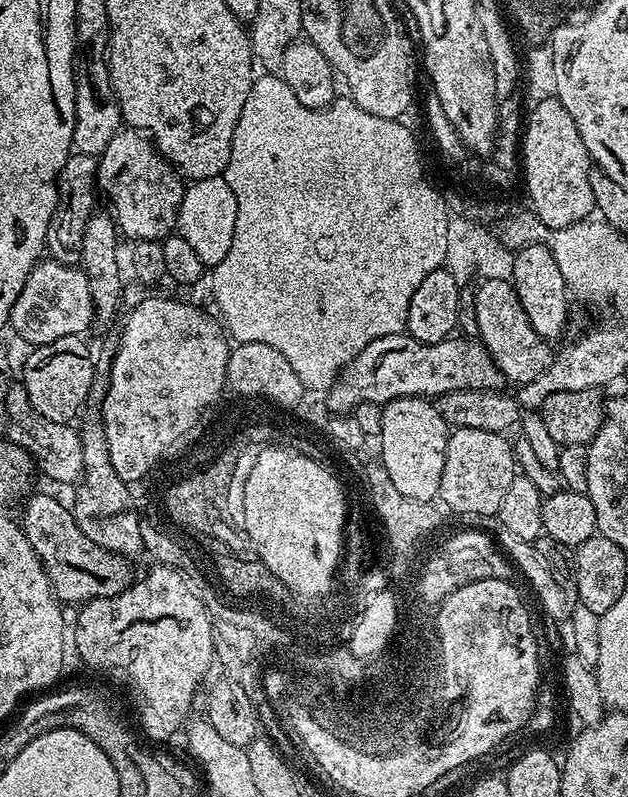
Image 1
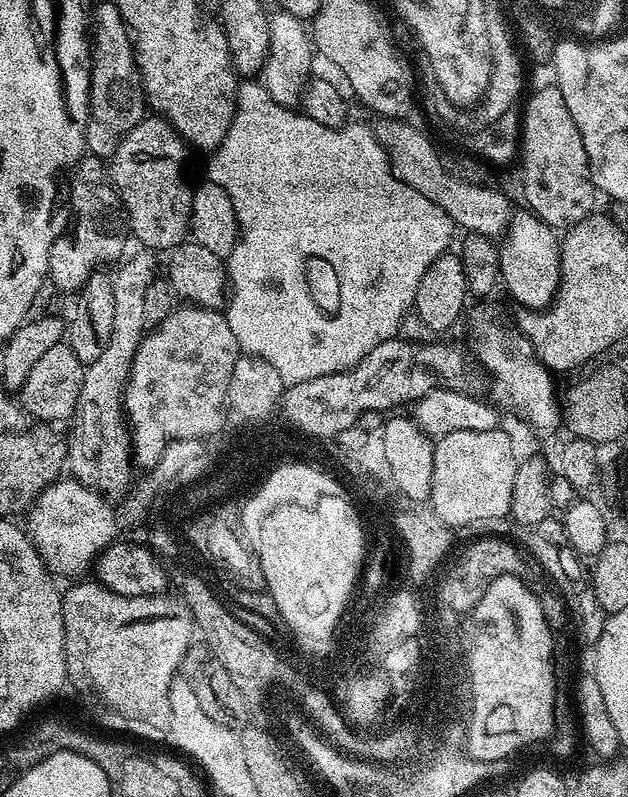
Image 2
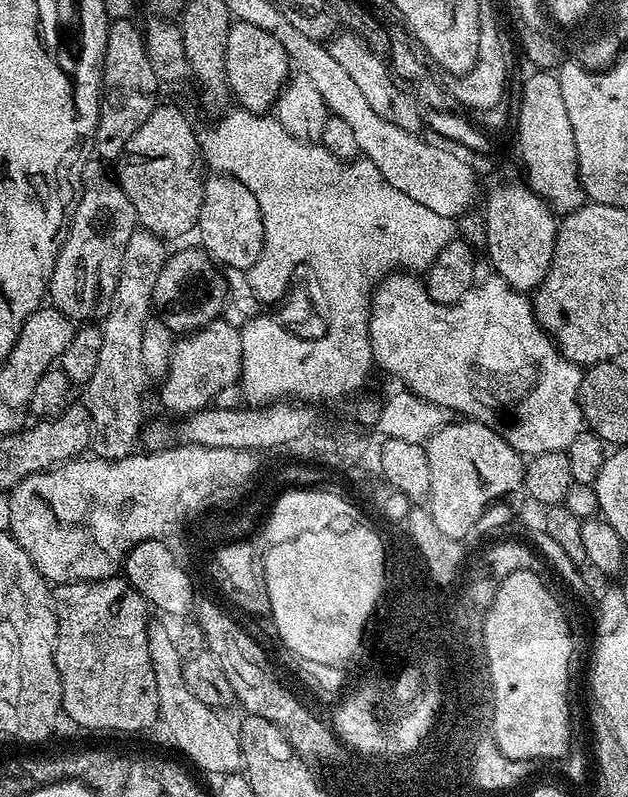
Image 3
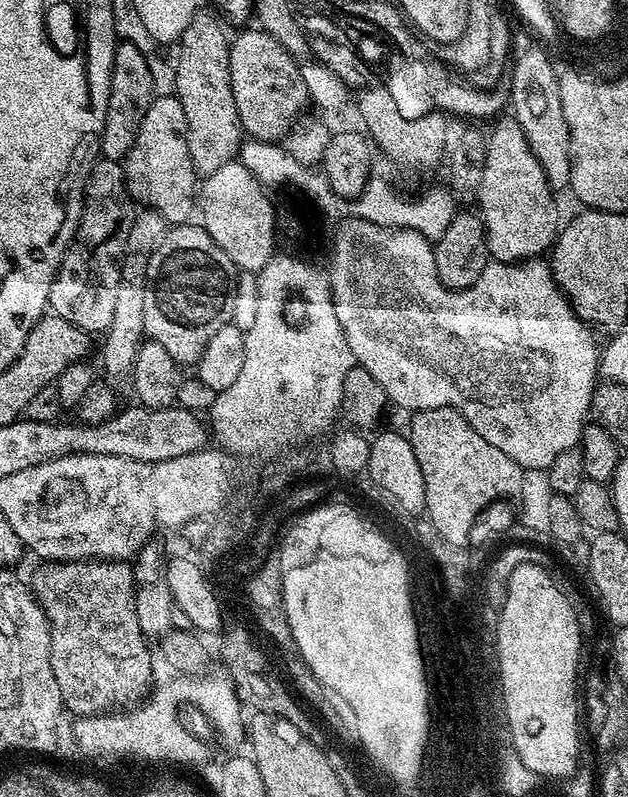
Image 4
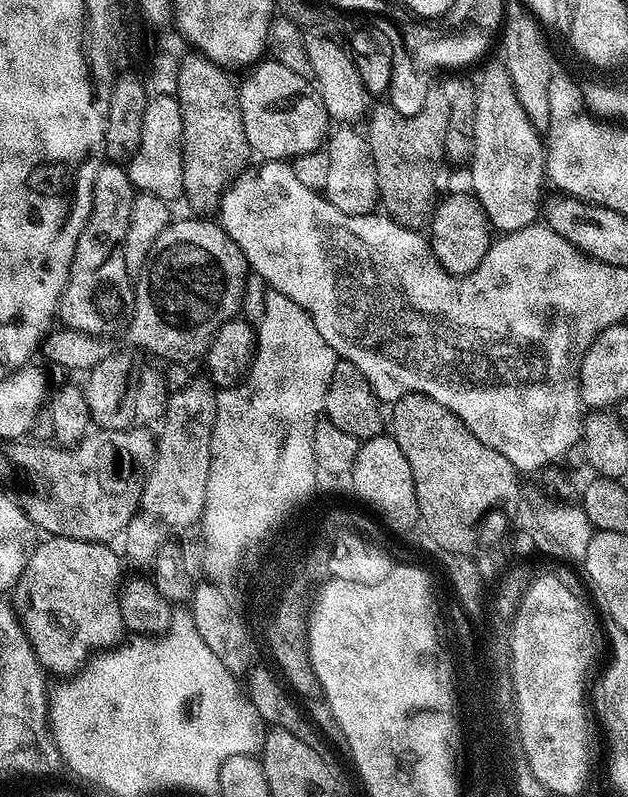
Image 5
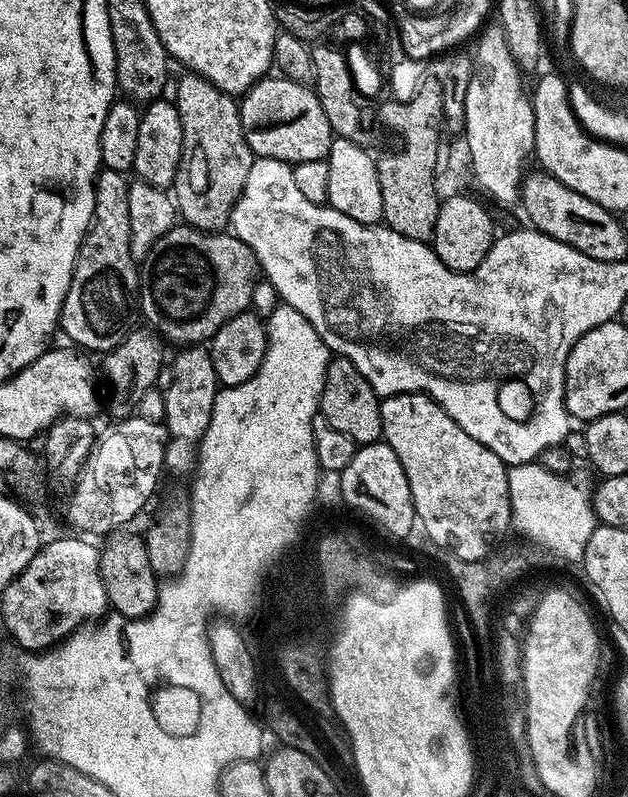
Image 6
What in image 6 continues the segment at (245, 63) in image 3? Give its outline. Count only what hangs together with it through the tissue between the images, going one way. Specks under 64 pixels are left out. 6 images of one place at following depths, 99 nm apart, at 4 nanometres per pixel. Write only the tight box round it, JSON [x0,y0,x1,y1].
[239,79,334,166]

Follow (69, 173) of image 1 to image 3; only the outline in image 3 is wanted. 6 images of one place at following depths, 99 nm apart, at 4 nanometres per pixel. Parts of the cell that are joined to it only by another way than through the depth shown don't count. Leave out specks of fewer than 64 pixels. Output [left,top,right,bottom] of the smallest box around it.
[47,158,138,322]

